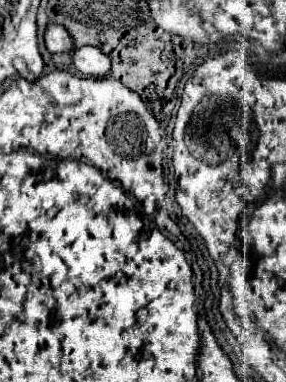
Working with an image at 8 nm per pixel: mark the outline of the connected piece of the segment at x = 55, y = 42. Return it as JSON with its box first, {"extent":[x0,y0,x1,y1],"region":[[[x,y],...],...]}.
{"extent":[44,22,74,52],"region":[[[50,22],[46,26],[46,32],[44,32],[44,44],[50,52],[72,52],[74,50],[74,44],[72,44],[72,36],[68,34],[68,30],[60,24],[54,24]]]}

